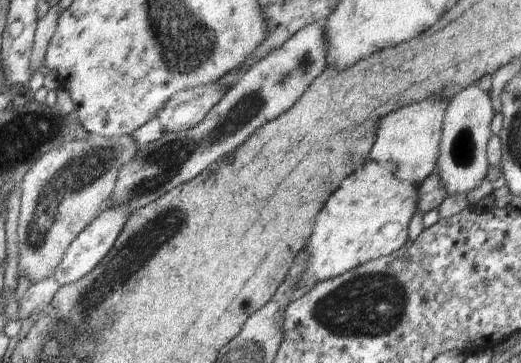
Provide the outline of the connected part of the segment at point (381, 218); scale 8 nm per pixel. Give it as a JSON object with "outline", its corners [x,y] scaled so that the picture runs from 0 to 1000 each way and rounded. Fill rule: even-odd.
{"outline":[[[749,444],[699,449],[633,537],[607,592],[603,642],[587,680],[591,730],[560,807],[560,832],[614,774],[641,769],[704,719],[747,705],[783,664],[783,617],[800,581],[804,510],[760,493],[756,471],[760,455]]]}

